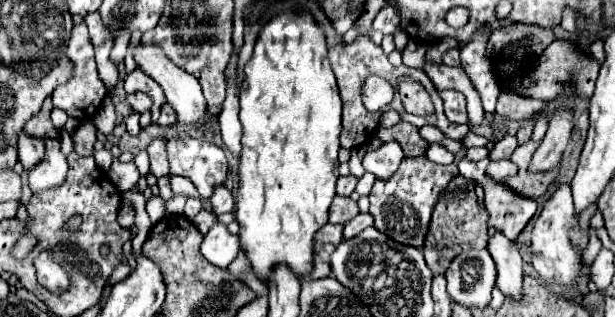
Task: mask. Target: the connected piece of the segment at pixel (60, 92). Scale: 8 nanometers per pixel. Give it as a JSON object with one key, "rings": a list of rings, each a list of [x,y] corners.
{"rings":[[[85,22],[73,26],[71,40],[69,40],[69,48],[67,48],[67,56],[69,56],[71,62],[75,64],[75,72],[73,72],[73,76],[69,78],[67,84],[55,88],[51,100],[53,100],[53,106],[55,106],[55,108],[65,110],[71,118],[87,120],[87,118],[91,118],[91,116],[97,112],[97,108],[99,108],[99,104],[101,104],[101,98],[105,98],[105,84],[101,82],[99,72],[97,72],[97,66],[95,66],[93,44],[91,44],[91,40],[89,40],[89,32],[87,32]]]}

